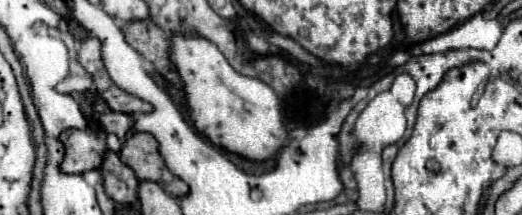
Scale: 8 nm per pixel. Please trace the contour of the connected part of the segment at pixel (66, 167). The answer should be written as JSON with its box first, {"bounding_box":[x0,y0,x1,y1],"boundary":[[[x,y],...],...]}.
{"bounding_box":[59,129,107,173],"boundary":[[[67,129],[59,135],[59,141],[65,147],[65,157],[59,165],[61,173],[85,173],[95,169],[103,161],[103,153],[107,151],[103,139],[89,131]]]}

